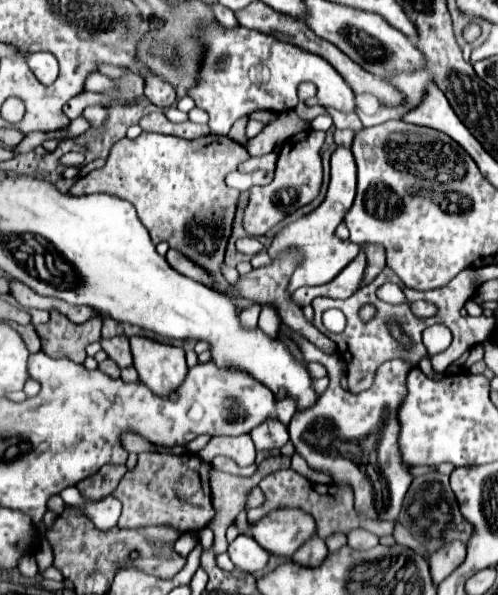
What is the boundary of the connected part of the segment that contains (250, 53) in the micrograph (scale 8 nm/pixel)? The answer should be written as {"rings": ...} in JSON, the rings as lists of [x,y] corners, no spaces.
{"rings":[[[204,23],[196,31],[198,43],[204,49],[204,61],[200,67],[200,79],[188,95],[196,101],[196,107],[210,115],[208,127],[212,135],[228,135],[232,123],[252,111],[290,111],[298,105],[296,87],[302,81],[312,81],[318,87],[316,97],[306,101],[306,105],[322,105],[326,109],[354,111],[354,93],[348,83],[326,63],[322,57],[302,51],[292,43],[280,41],[262,31],[246,27],[224,27],[220,23]]]}

